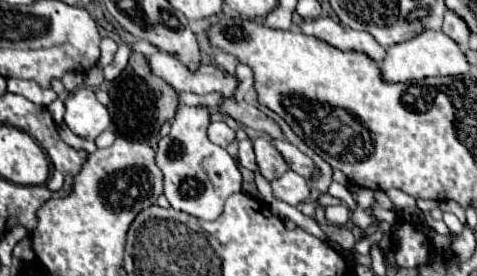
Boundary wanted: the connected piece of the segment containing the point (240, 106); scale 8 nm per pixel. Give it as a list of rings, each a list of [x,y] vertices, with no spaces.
[[[223,99],[223,103],[215,109],[221,115],[227,115],[235,119],[237,123],[255,129],[259,133],[269,133],[273,139],[283,139],[281,129],[271,121],[263,111],[259,111],[255,105],[249,105],[247,101],[235,101],[235,99]]]

